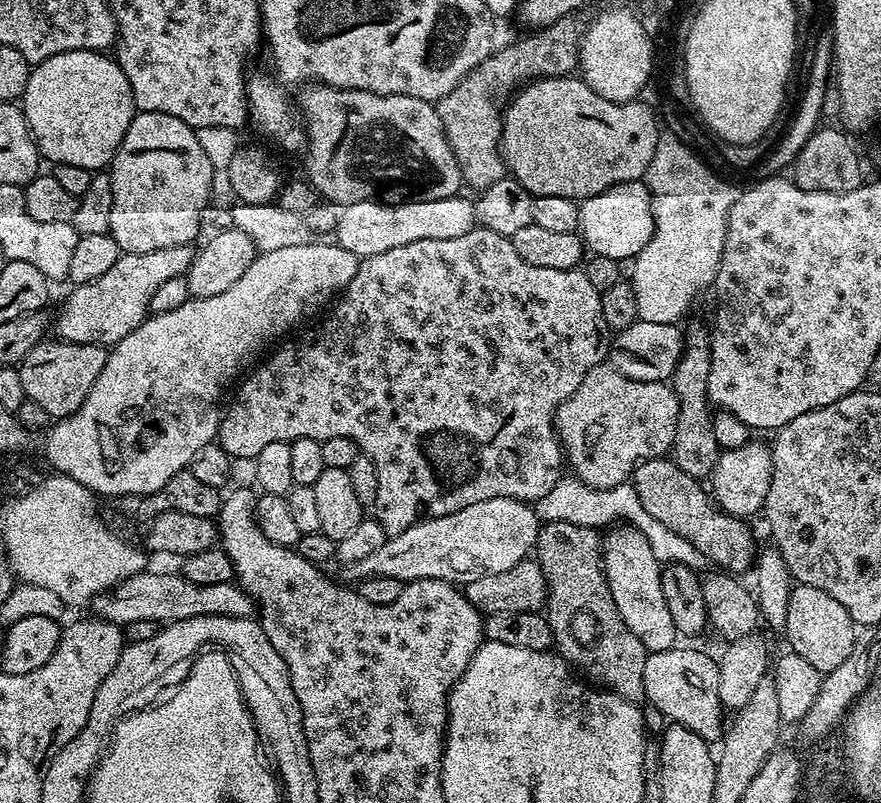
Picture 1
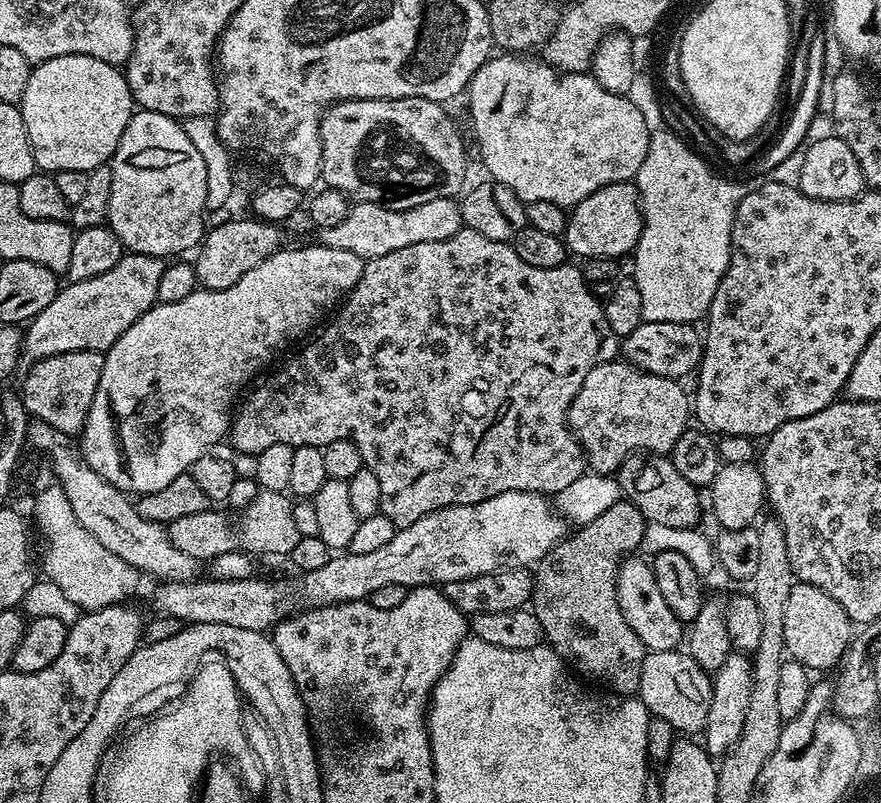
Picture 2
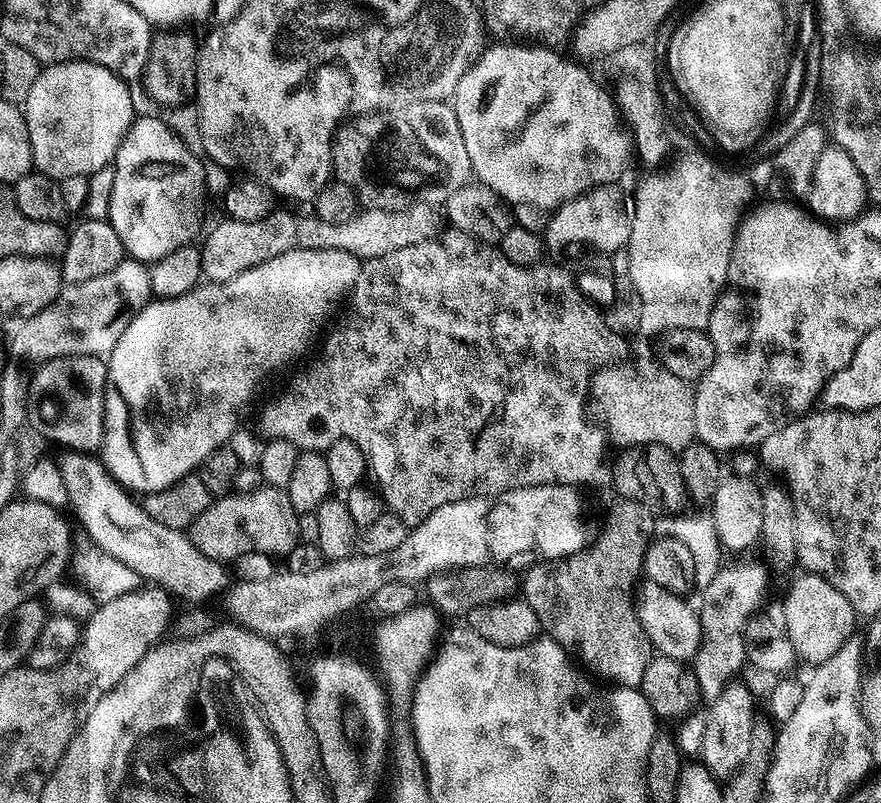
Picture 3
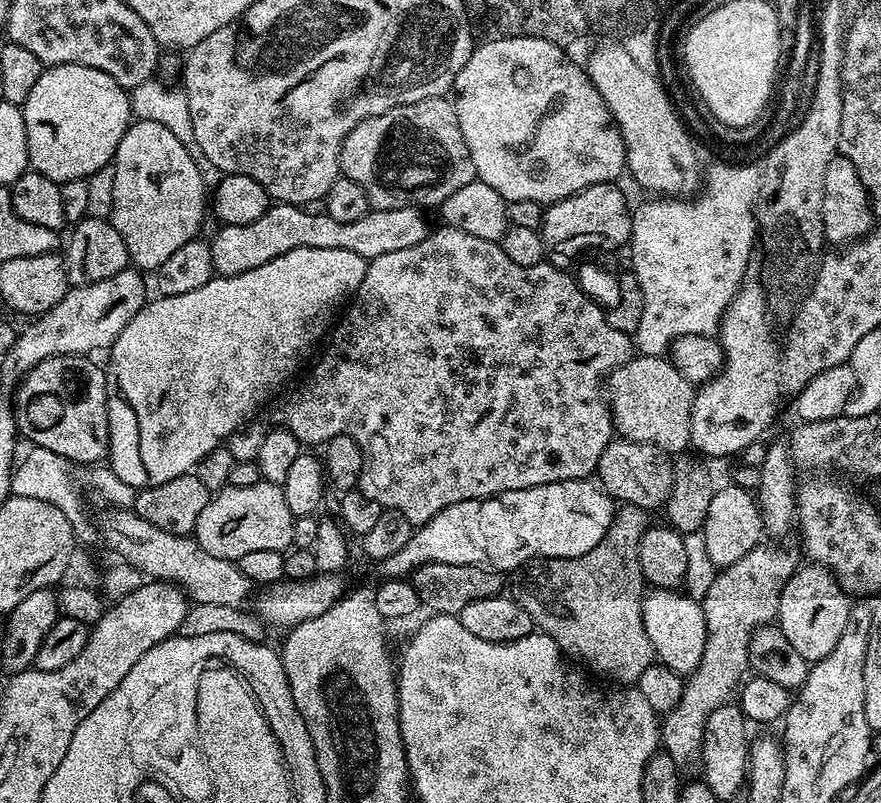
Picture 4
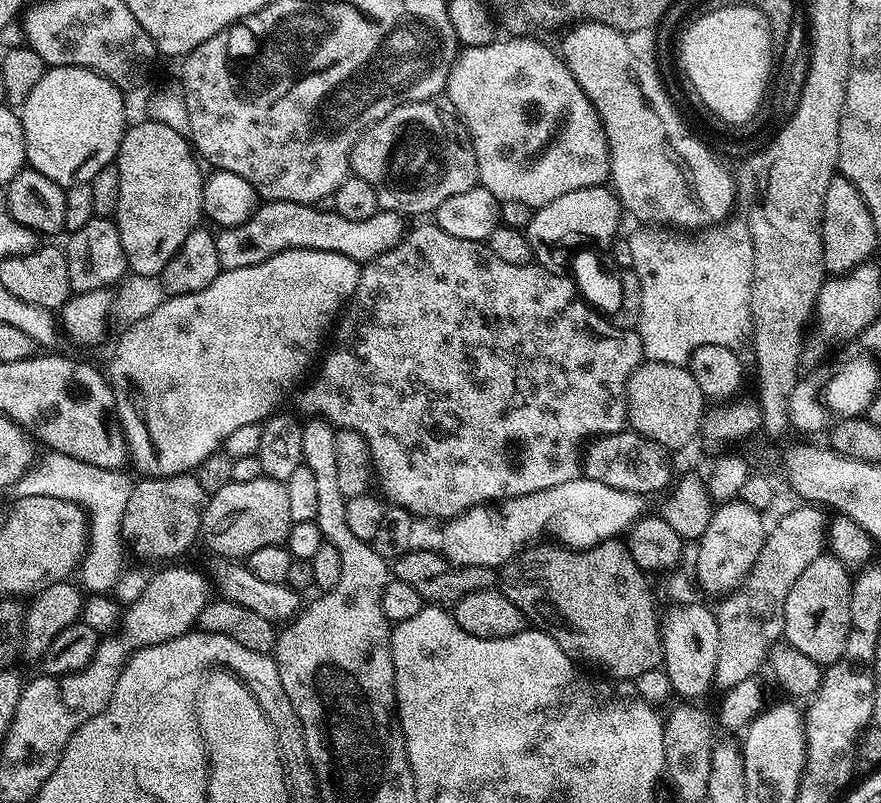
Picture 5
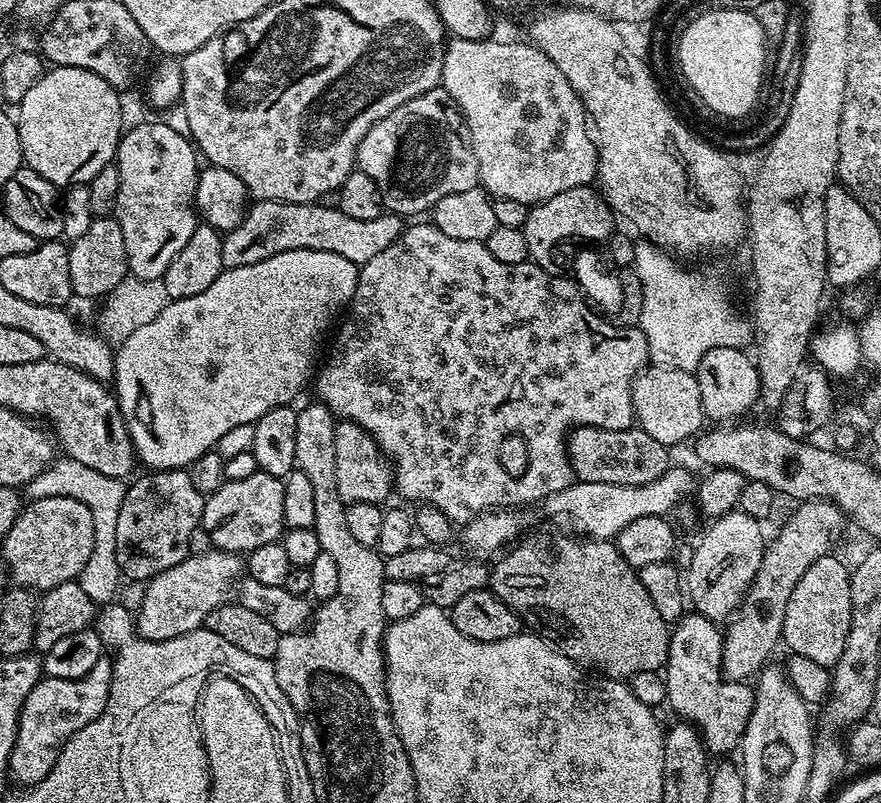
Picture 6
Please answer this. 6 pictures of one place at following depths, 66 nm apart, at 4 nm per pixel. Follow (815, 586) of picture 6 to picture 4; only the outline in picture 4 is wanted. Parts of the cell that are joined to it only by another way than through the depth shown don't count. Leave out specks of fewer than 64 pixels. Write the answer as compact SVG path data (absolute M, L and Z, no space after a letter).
M811 562L797 567L795 574L786 582L780 595L778 626L782 634L786 634L786 642L802 654L802 658L815 662L826 658L834 646L838 646L838 638L842 638L842 630L846 630L852 604L847 592L843 592L840 583L835 580L820 564Z

